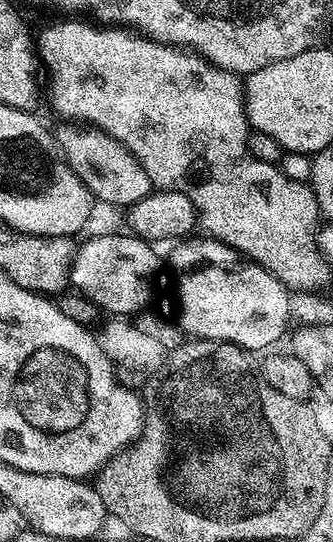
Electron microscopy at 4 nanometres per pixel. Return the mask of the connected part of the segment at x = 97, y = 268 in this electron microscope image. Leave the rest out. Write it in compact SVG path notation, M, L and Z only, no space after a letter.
M99 234L84 246L82 243L71 265L74 289L111 316L135 316L146 311L151 306L151 281L159 270L156 247L138 236L125 234Z

